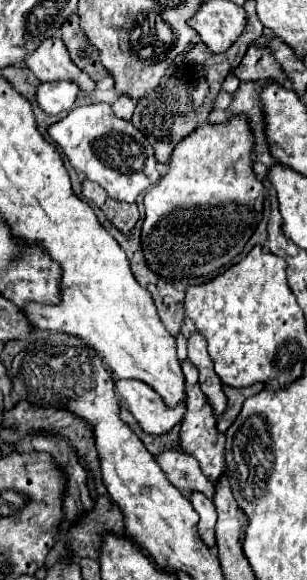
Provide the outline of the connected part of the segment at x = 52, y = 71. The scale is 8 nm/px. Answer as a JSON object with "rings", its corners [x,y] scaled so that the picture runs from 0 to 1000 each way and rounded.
{"rings":[[[166,66],[166,69],[140,72],[127,79],[127,86],[114,86],[114,93],[81,100],[81,110],[114,128],[114,134],[134,141],[218,138],[218,141],[244,141],[264,159],[309,155],[309,141],[296,134],[283,134],[283,128],[231,107],[231,100],[192,66]]]}

